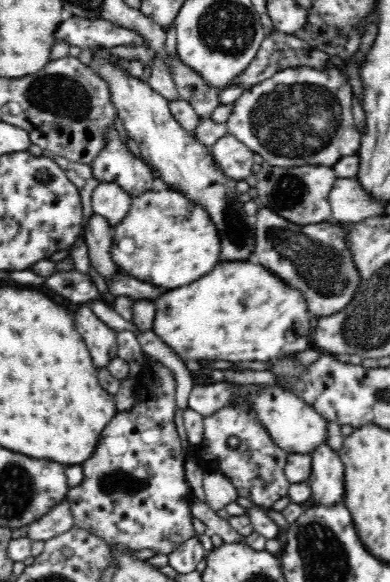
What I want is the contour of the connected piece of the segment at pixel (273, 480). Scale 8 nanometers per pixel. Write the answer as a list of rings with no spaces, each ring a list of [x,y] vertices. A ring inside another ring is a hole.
[[[237,392],[231,405],[219,409],[212,416],[204,418],[203,442],[199,446],[194,447],[193,453],[204,473],[223,474],[231,481],[233,487],[237,490],[238,496],[251,499],[259,507],[271,509],[271,506],[277,500],[287,496],[288,489],[292,486],[292,483],[284,474],[288,454],[275,445],[275,442],[269,437],[266,428],[259,423],[259,418],[255,417],[255,413],[251,413],[251,402],[244,394],[238,394]],[[231,436],[239,439],[237,448],[229,446],[229,438]]]

